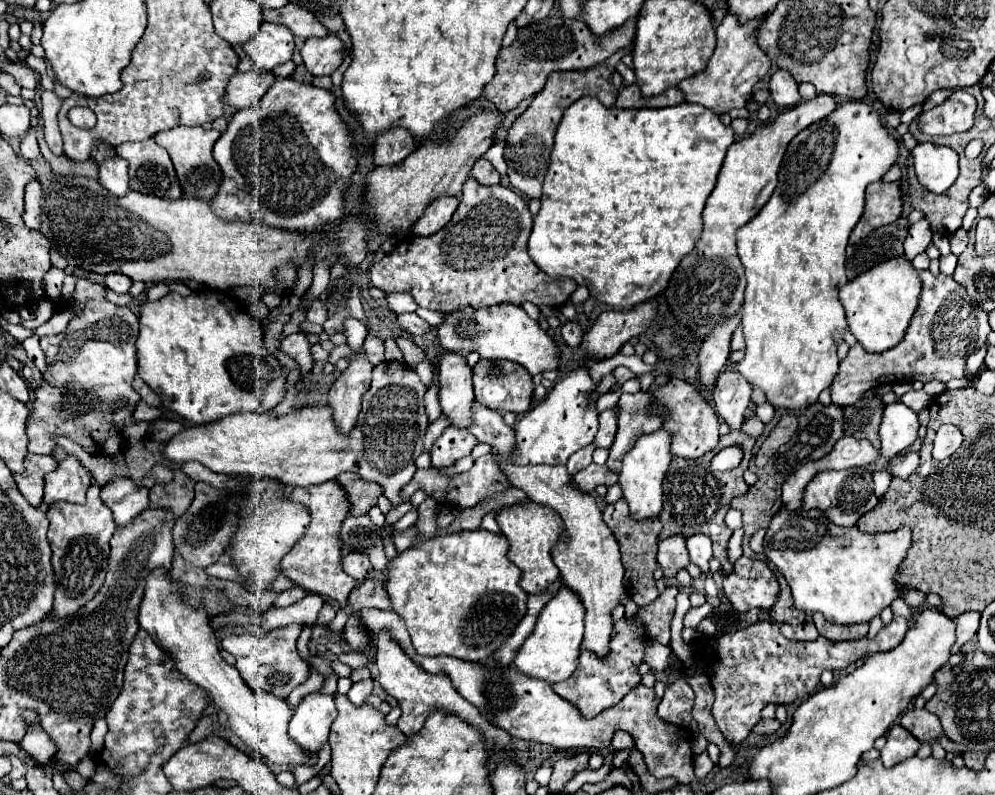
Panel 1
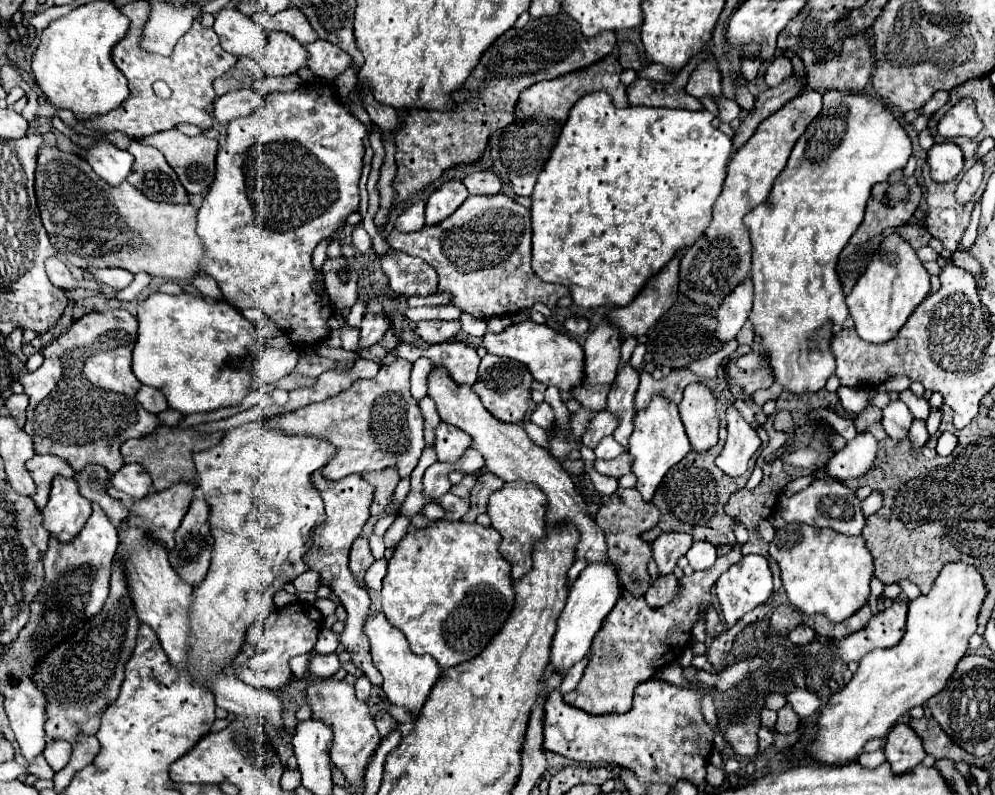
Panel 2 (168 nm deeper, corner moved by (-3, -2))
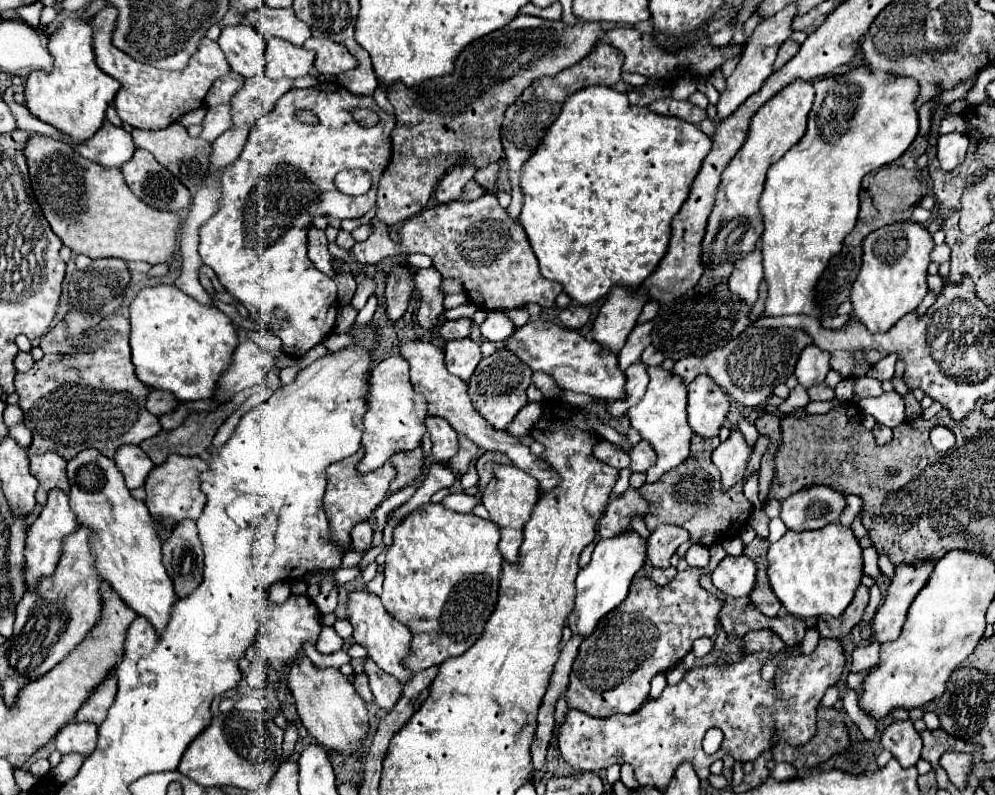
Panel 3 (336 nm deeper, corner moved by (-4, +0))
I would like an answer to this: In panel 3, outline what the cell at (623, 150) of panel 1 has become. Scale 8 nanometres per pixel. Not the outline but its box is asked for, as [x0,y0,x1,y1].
[518,85,712,305]

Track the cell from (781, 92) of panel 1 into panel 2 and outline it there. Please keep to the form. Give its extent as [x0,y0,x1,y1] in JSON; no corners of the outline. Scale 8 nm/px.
[765,55,793,87]

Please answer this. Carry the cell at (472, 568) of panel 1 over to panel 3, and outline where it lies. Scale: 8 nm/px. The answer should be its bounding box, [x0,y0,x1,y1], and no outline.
[382,503,502,673]

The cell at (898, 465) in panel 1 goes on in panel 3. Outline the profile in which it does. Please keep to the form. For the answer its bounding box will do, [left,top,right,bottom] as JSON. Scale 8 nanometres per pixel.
[902,393,922,419]

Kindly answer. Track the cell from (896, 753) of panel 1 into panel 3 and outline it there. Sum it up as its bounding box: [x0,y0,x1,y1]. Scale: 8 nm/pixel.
[882,721,922,767]

